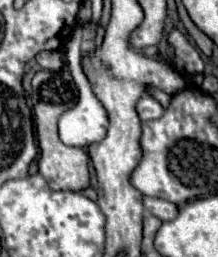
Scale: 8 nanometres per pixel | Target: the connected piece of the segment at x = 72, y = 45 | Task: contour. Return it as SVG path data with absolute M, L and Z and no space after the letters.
M78 24L72 34L68 36L68 42L66 42L66 60L68 60L68 66L70 66L70 72L72 72L72 78L74 78L74 84L78 88L78 102L76 106L72 106L72 110L66 110L60 120L58 120L58 132L60 132L60 140L68 146L78 146L78 148L86 148L90 146L92 142L100 142L104 136L106 136L106 130L108 130L108 114L104 110L104 106L100 104L100 100L96 98L94 90L92 90L92 84L88 82L84 70L82 70L82 54L80 54L80 44L82 44L82 26Z

